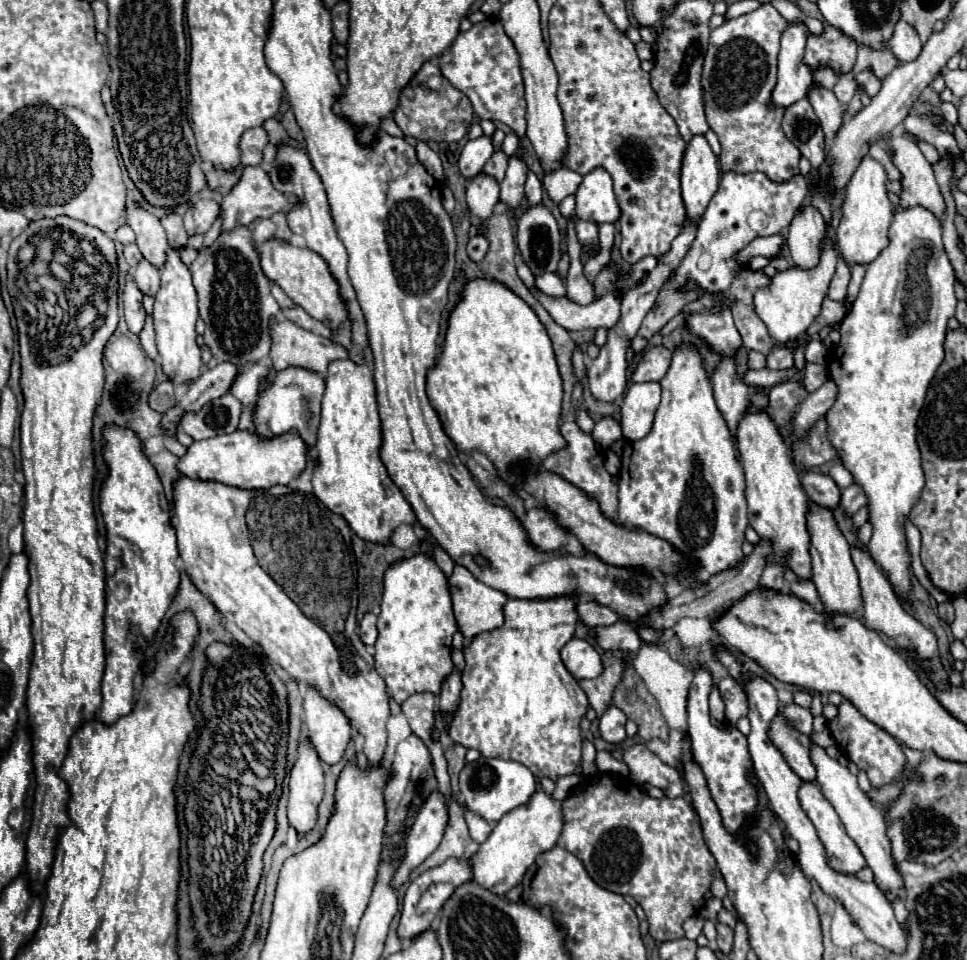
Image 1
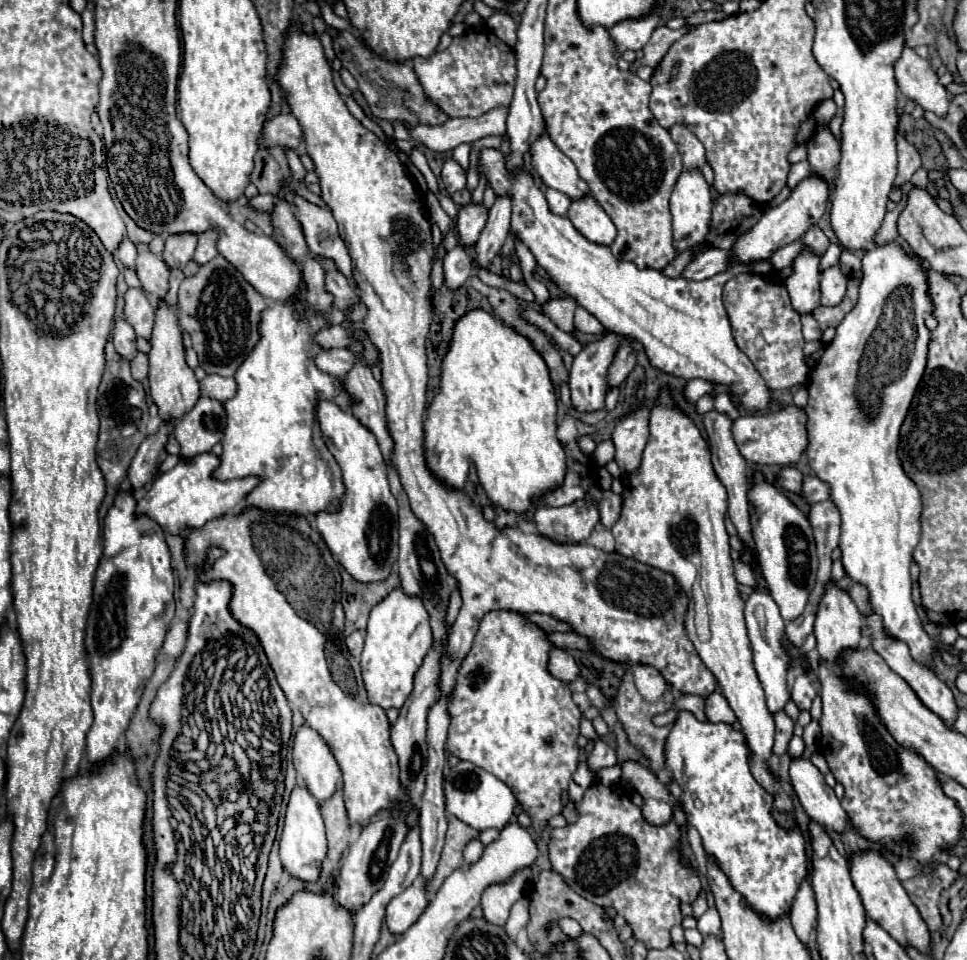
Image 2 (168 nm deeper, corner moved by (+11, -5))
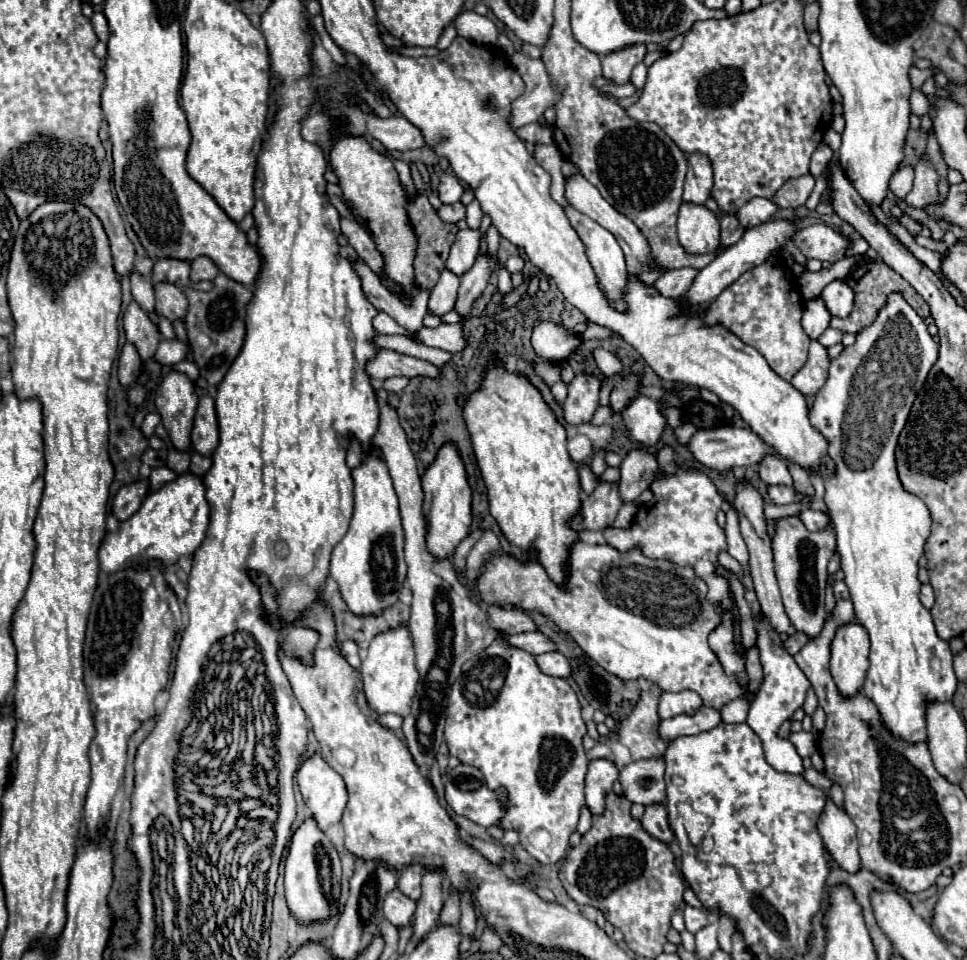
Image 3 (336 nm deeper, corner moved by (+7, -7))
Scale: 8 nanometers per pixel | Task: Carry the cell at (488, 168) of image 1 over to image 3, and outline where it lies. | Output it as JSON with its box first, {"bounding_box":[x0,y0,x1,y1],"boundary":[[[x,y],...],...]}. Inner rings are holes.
{"bounding_box":[439,203,465,223],"boundary":[[[453,203],[453,205],[443,205],[439,209],[439,217],[447,223],[457,223],[459,219],[465,217],[465,207],[461,203]]]}

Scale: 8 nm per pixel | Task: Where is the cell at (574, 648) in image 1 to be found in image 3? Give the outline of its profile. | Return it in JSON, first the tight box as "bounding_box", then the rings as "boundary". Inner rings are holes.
{"bounding_box":[535,651,571,679],"boundary":[[[549,651],[549,653],[543,653],[543,655],[537,655],[535,657],[539,669],[545,673],[545,675],[551,675],[551,677],[563,677],[567,679],[571,675],[571,667],[569,667],[569,661],[557,653],[557,651]]]}

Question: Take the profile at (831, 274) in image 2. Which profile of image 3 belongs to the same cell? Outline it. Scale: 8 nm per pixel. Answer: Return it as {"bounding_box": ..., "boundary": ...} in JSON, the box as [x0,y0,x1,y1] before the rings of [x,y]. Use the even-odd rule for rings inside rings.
{"bounding_box":[821,281,853,319],"boundary":[[[831,281],[823,289],[821,299],[833,317],[845,319],[853,307],[853,289],[843,281]]]}

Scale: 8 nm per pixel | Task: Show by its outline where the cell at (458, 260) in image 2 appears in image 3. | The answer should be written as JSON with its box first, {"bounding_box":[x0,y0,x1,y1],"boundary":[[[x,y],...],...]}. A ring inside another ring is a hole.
{"bounding_box":[427,271,459,317],"boundary":[[[443,271],[439,277],[439,283],[429,295],[429,303],[427,303],[429,313],[437,317],[443,317],[445,313],[449,313],[455,307],[457,287],[459,287],[459,277],[449,271]]]}

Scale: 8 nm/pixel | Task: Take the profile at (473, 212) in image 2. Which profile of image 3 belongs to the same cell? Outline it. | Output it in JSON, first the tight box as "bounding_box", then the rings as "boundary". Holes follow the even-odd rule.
{"bounding_box":[445,229,479,277],"boundary":[[[475,229],[459,231],[451,247],[451,253],[447,257],[445,269],[461,277],[463,273],[467,273],[473,267],[477,259],[477,251],[479,251],[479,231]]]}

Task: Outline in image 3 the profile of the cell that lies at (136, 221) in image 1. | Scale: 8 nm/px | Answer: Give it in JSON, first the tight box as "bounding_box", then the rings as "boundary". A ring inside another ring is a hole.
{"bounding_box":[155,283,187,323],"boundary":[[[159,283],[155,285],[155,299],[157,299],[157,311],[167,317],[171,323],[173,321],[185,321],[187,315],[187,297],[183,295],[181,289],[169,283]]]}

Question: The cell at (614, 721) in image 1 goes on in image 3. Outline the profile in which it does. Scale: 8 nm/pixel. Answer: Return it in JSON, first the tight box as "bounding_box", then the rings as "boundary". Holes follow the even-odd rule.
{"bounding_box":[585,759,619,815],"boundary":[[[595,759],[589,763],[585,775],[585,799],[587,799],[587,809],[593,815],[603,815],[605,797],[611,793],[617,775],[619,769],[615,767],[615,763],[607,759]]]}

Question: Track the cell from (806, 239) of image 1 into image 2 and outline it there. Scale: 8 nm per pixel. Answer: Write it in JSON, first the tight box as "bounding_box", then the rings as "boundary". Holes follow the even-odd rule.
{"bounding_box":[785,245,821,313],"boundary":[[[803,245],[803,249],[797,253],[797,257],[791,263],[793,273],[785,279],[785,287],[789,291],[791,305],[797,313],[811,313],[819,305],[819,259],[821,259],[819,253],[811,253],[811,249]]]}

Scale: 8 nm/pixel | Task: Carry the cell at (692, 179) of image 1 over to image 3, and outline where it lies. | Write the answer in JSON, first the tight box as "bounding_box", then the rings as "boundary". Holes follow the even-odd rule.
{"bounding_box":[677,203,719,255],"boundary":[[[683,203],[677,219],[677,235],[689,255],[711,253],[719,247],[719,221],[707,207]]]}

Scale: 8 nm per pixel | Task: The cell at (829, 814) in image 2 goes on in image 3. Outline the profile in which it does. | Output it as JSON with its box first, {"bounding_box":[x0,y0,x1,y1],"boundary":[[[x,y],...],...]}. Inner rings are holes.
{"bounding_box":[819,799,861,873],"boundary":[[[827,799],[827,805],[819,819],[819,833],[831,859],[841,869],[845,869],[847,873],[857,873],[861,869],[855,823],[831,799]]]}

